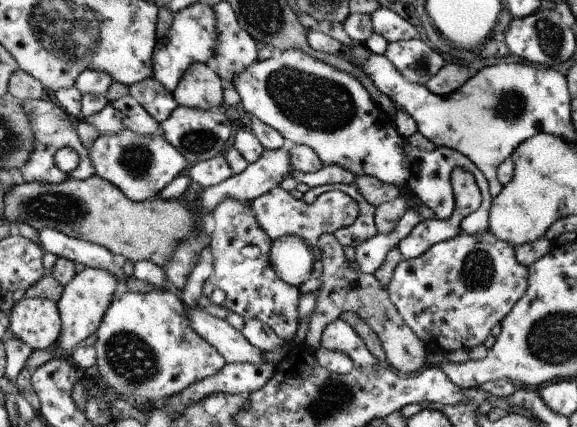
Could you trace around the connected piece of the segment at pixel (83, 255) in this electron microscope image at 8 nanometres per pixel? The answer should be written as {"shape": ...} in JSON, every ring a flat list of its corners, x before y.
{"shape":[[42,228,37,232,39,244,44,252,67,258,79,267,107,269,119,277,119,282,128,279,124,270,114,262,114,255,99,244,69,237,59,230]]}

